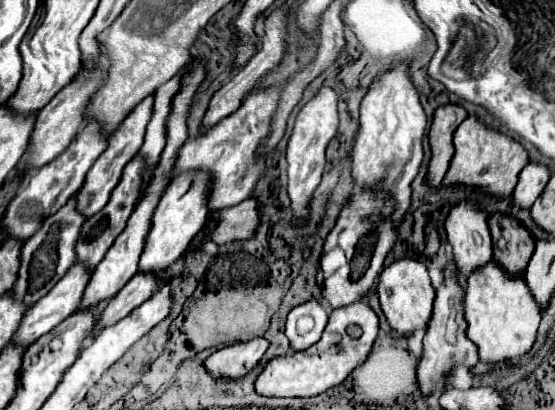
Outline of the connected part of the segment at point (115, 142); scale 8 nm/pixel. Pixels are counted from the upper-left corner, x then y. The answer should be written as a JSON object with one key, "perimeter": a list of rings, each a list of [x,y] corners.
{"perimeter":[[[146,97],[142,99],[132,111],[130,115],[122,121],[122,125],[116,129],[116,133],[110,137],[110,143],[106,147],[106,151],[96,159],[94,167],[90,167],[90,171],[86,173],[86,179],[84,179],[84,185],[76,191],[78,195],[78,211],[82,211],[82,215],[90,217],[94,213],[98,213],[106,201],[110,199],[110,193],[112,189],[118,185],[120,181],[120,175],[122,175],[122,169],[124,165],[138,153],[140,145],[142,145],[142,139],[144,139],[144,129],[146,129],[146,123],[152,115],[152,97]]]}

